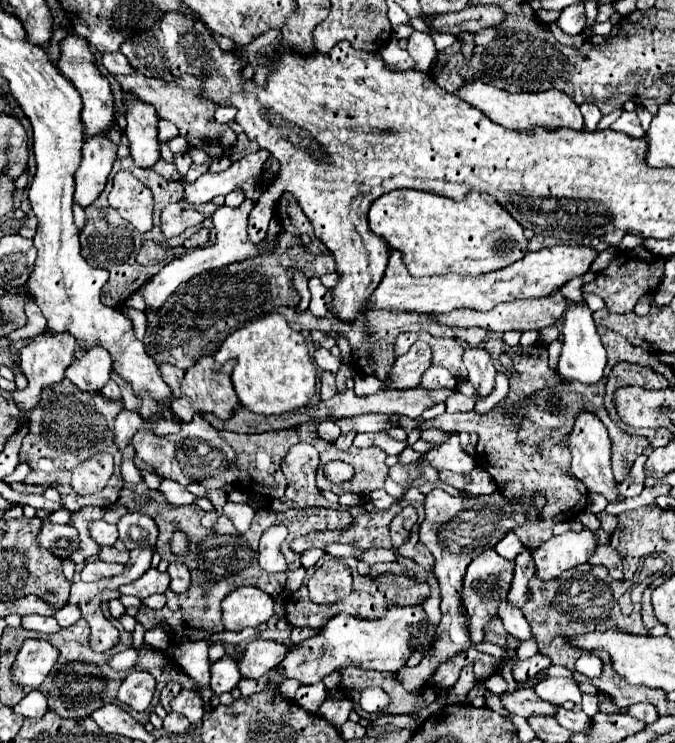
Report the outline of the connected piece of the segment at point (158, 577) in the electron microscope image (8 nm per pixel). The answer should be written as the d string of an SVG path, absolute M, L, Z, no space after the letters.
M156 568L146 570L138 580L124 584L118 588L120 594L130 594L130 596L152 596L156 592L166 592L170 586L170 576L168 572L158 572Z

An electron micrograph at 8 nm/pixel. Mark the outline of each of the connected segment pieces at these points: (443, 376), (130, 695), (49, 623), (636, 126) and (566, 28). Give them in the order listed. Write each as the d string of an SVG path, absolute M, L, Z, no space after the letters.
M430 366L420 380L420 388L424 390L444 390L444 388L454 390L456 386L458 386L458 380L448 370L438 366Z
M134 670L124 678L118 690L118 700L132 706L138 712L146 712L150 708L154 690L156 690L154 676L144 670Z
M38 614L24 616L22 618L22 628L34 630L34 632L44 632L44 634L60 632L60 626L58 626L56 618L46 618L46 616L38 616Z
M622 112L622 116L610 128L616 130L616 132L624 132L632 138L642 138L644 136L644 130L640 126L640 120L638 120L636 112Z
M570 4L566 6L560 16L558 16L558 28L564 32L564 34L580 34L584 30L584 4Z

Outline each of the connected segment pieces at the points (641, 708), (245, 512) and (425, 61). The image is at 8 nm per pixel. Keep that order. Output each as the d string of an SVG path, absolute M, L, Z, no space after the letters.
M632 704L632 706L626 708L626 714L634 716L634 718L646 722L646 724L650 724L650 722L654 722L658 718L658 712L656 712L656 708L652 704Z
M228 502L222 510L222 514L226 514L238 532L246 532L250 528L250 522L254 518L254 508L248 506L248 504L234 504L234 502Z
M414 32L410 38L408 38L408 52L410 56L416 60L416 70L428 74L434 60L436 60L436 46L434 46L434 40L428 32Z

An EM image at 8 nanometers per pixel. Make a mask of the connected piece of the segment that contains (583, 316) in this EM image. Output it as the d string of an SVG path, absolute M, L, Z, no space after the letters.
M572 304L572 308L568 308L566 316L564 316L564 348L560 354L560 362L558 362L558 374L566 380L578 380L582 384L598 384L604 376L604 368L606 368L606 350L600 342L600 334L596 330L592 312L588 306L576 306Z

